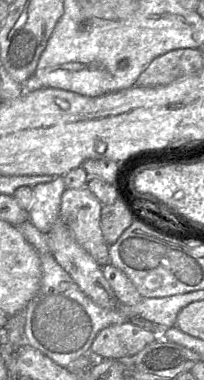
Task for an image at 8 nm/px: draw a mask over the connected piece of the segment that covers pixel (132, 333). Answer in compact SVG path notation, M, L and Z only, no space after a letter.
M130 322L111 325L97 334L90 352L106 359L128 361L157 339L159 332L144 330Z

